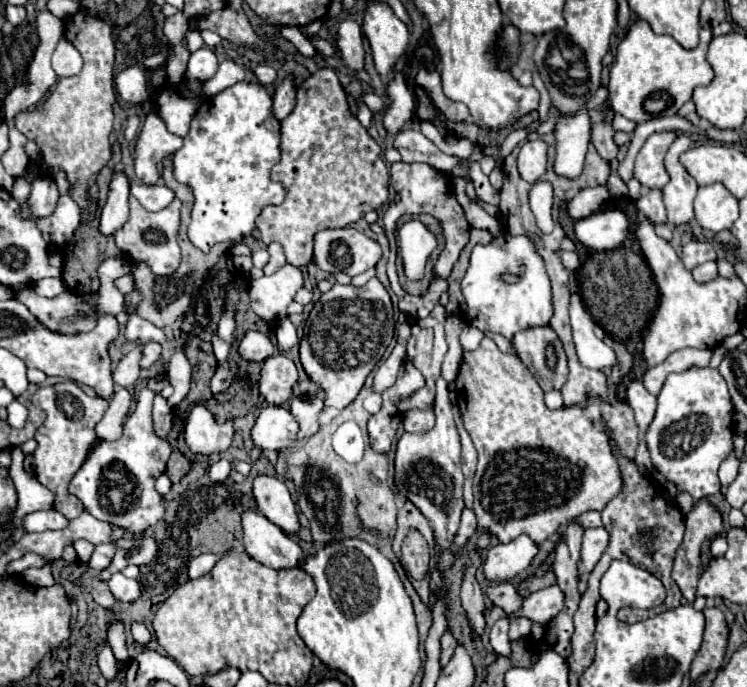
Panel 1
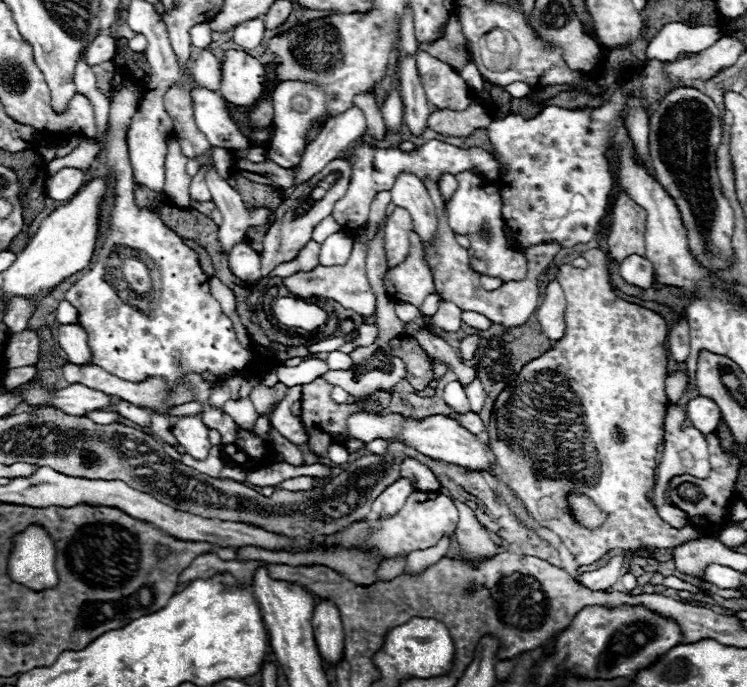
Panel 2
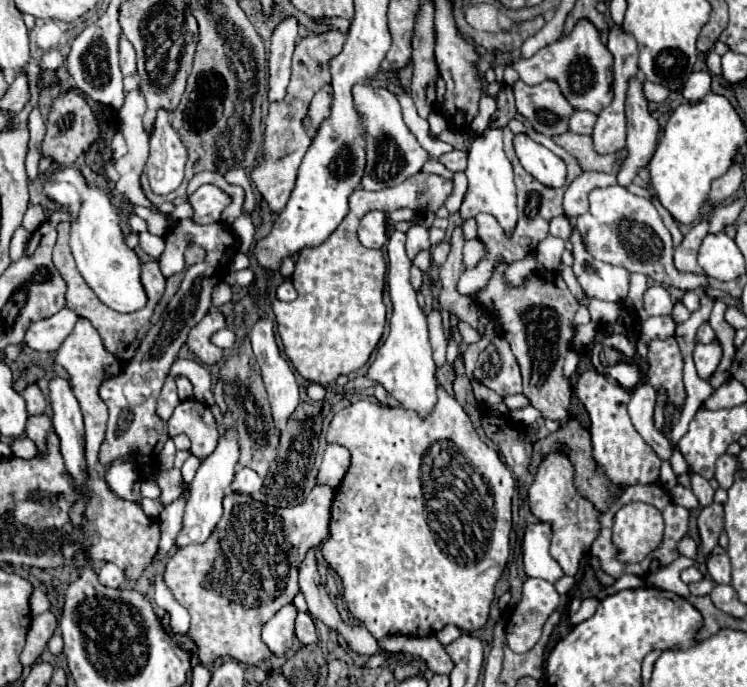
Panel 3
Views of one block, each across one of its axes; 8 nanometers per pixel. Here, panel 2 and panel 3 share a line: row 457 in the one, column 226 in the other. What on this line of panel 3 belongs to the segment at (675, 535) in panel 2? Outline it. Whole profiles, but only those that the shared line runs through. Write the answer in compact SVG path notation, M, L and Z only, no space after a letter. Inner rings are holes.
M316 484L308 498L292 508L264 508L246 494L226 494L222 520L208 542L178 548L168 560L164 582L192 616L188 634L198 644L204 666L214 666L214 660L224 656L242 664L258 664L272 656L268 646L262 646L260 630L296 596L287 586L298 586L299 592L298 568L306 550L328 538L332 498L334 488L328 484Z

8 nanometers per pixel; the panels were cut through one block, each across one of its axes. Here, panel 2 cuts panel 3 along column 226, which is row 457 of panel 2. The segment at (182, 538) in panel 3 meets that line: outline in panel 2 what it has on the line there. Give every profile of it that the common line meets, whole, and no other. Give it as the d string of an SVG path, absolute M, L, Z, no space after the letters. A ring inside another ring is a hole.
M354 412L348 416L346 422L348 428L348 436L362 440L362 442L372 442L376 438L388 440L388 442L404 442L408 446L412 446L414 450L418 450L420 454L434 458L434 460L444 460L448 464L458 464L470 470L488 470L488 466L492 464L492 454L488 452L488 448L478 442L478 438L474 434L470 434L468 430L464 430L462 426L458 426L452 418L442 416L442 414L430 414L422 420L412 420L412 418L404 418L402 414L376 414L376 412Z

